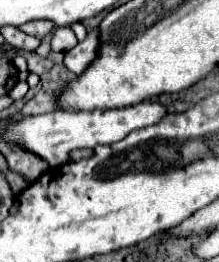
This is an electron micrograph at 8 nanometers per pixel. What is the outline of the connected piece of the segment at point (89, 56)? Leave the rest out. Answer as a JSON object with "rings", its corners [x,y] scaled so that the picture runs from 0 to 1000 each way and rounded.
{"rings":[[[447,107],[402,122],[384,160],[356,160],[329,191],[311,191],[292,206],[292,252],[320,275],[365,282],[438,221],[438,191],[447,191]]]}

